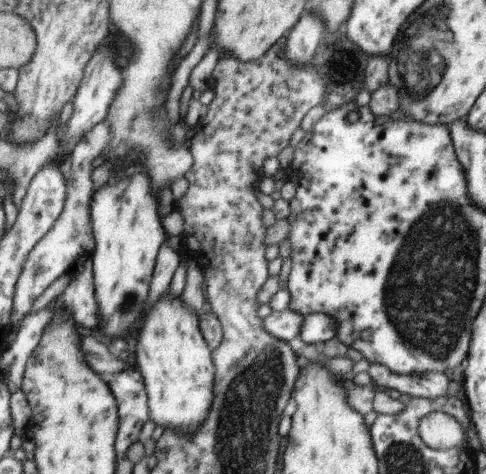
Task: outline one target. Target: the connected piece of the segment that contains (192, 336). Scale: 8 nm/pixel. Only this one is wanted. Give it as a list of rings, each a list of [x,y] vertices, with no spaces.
[[[164,294],[144,316],[132,364],[144,379],[149,418],[165,429],[178,428],[191,435],[207,418],[214,393],[215,366],[211,349],[200,328],[200,317],[185,305],[181,295]]]

